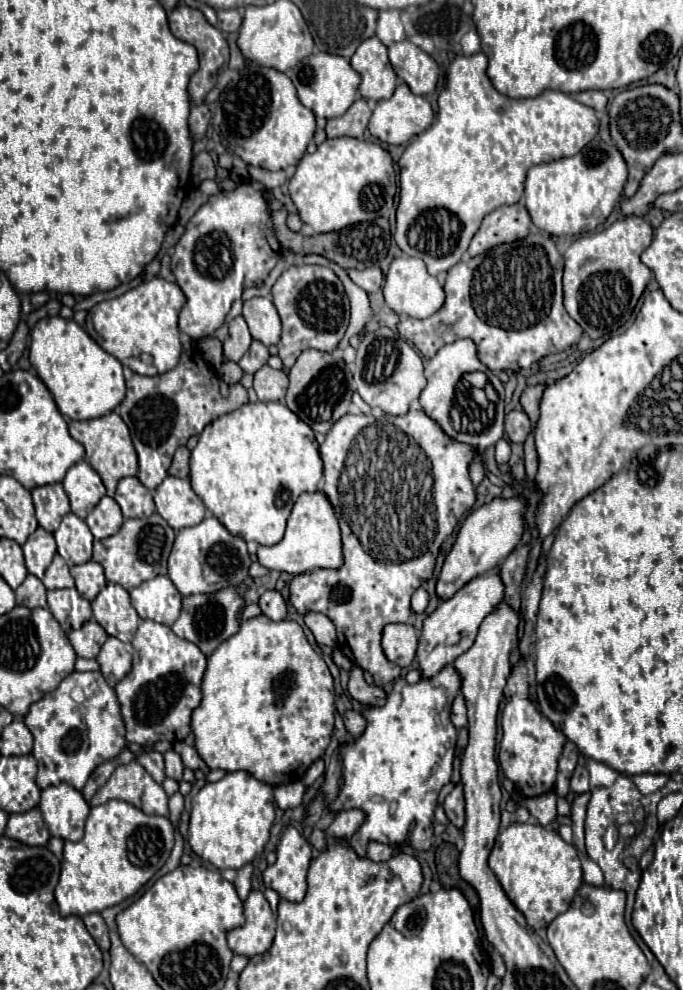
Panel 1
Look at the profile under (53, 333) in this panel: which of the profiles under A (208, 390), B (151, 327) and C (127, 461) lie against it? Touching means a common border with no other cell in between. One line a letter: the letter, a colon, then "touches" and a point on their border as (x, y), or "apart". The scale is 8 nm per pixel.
A: touches (124, 396)
B: touches (102, 347)
C: touches (92, 418)

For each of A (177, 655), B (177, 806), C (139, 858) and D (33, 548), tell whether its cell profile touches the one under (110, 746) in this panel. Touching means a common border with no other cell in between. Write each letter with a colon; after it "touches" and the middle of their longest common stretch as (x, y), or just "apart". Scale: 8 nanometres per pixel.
A: touches (120, 713)
B: apart
C: apart
D: apart

